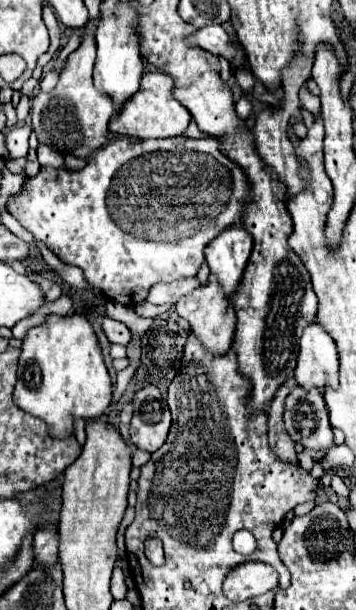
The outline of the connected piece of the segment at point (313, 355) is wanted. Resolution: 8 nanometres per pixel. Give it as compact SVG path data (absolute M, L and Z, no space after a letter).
M312 321L306 325L300 339L298 365L294 373L296 381L306 387L324 387L338 385L338 349L336 341L332 341L330 333L320 327L320 323Z

